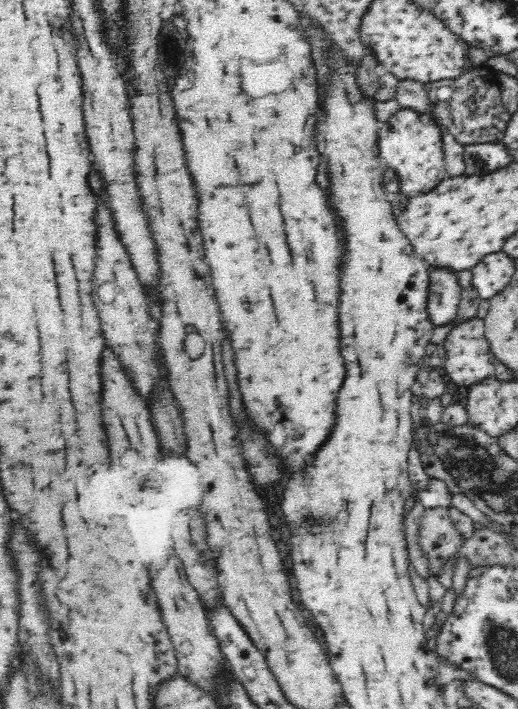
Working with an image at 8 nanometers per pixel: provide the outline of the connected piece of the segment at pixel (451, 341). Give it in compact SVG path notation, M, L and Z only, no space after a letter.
M474 317L460 320L458 324L454 324L448 331L442 348L445 351L446 360L440 370L451 388L456 391L460 392L488 376L494 376L499 362L495 360L491 351L490 344L485 335L485 324L482 319Z

